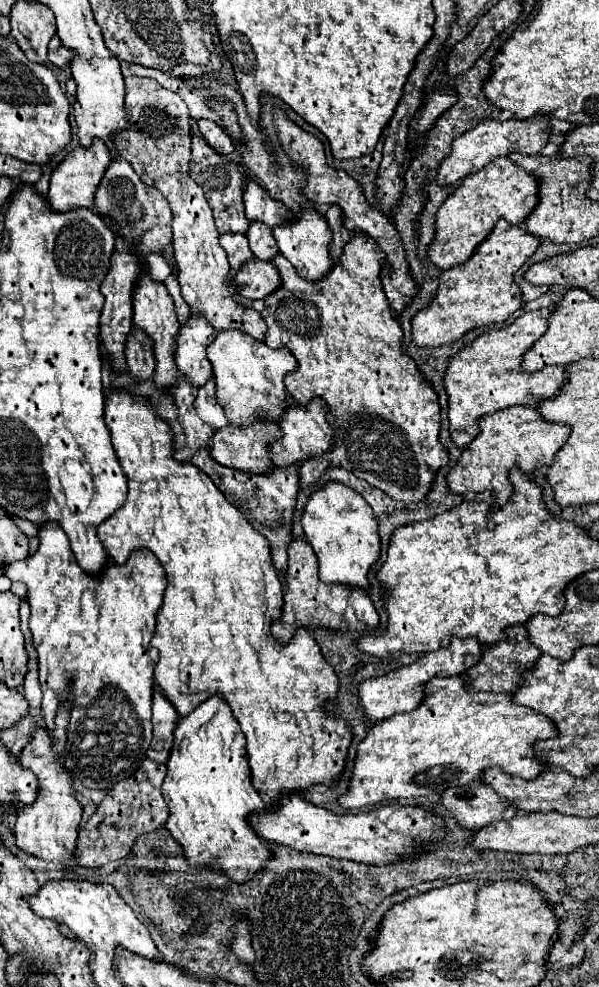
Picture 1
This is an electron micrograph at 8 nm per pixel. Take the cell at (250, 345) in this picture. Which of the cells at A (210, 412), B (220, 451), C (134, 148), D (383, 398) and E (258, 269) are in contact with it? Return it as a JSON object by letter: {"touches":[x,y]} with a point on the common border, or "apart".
{"A":{"touches":[218,401]},"B":{"touches":[253,422]},"C":{"touches":[244,334]},"D":{"touches":[290,371]},"E":"apart"}

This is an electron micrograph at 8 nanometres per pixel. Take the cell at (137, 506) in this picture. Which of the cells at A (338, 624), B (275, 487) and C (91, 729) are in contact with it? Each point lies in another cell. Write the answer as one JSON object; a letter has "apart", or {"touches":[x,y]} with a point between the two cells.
{"A":{"touches":[280,619]},"B":{"touches":[242,512]},"C":{"touches":[161,602]}}

